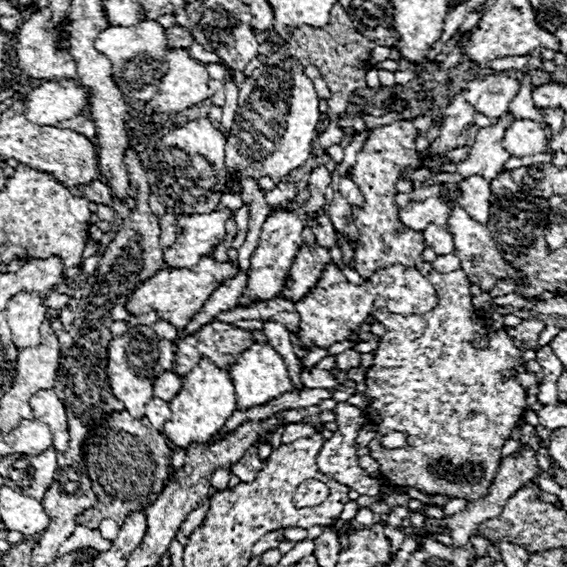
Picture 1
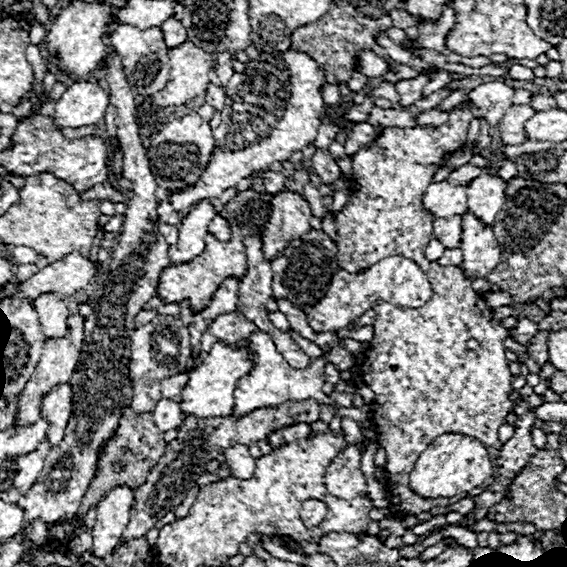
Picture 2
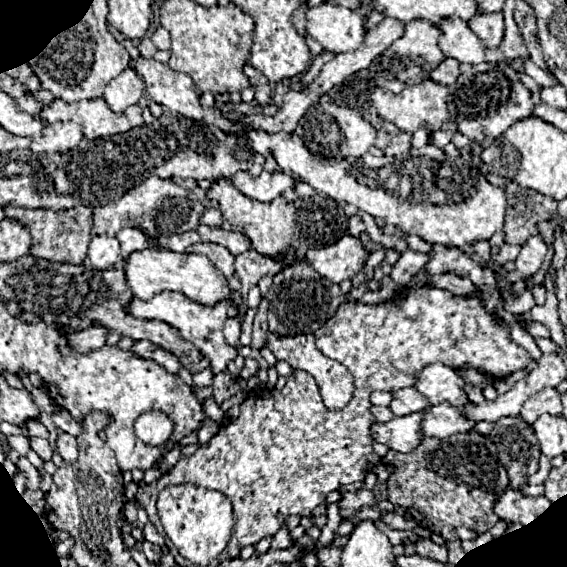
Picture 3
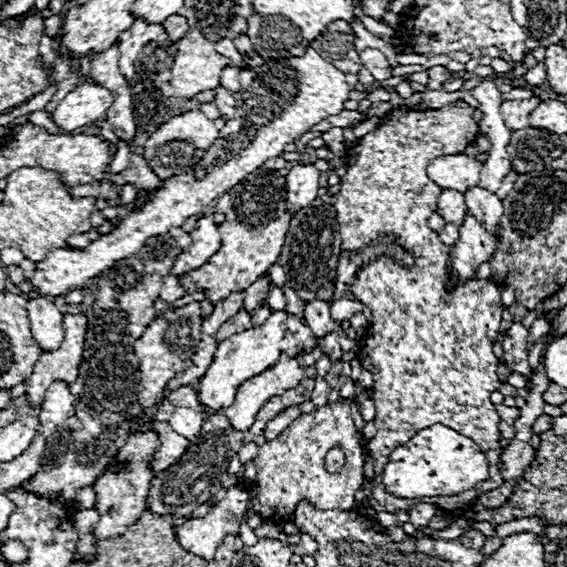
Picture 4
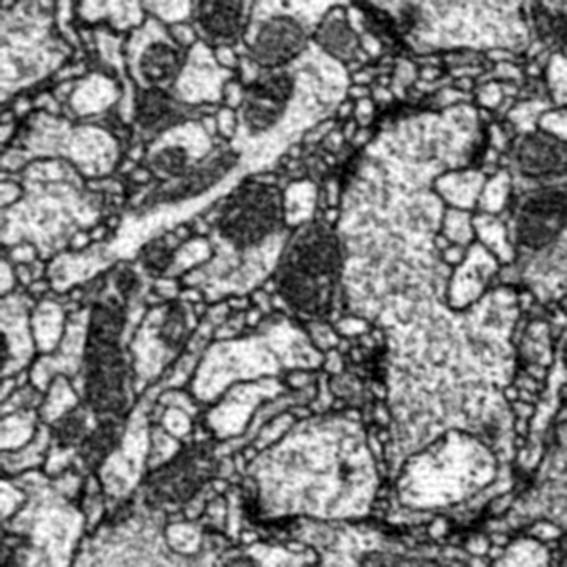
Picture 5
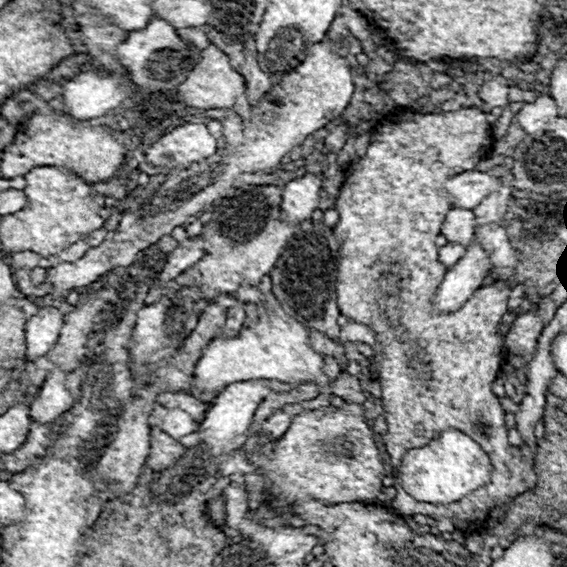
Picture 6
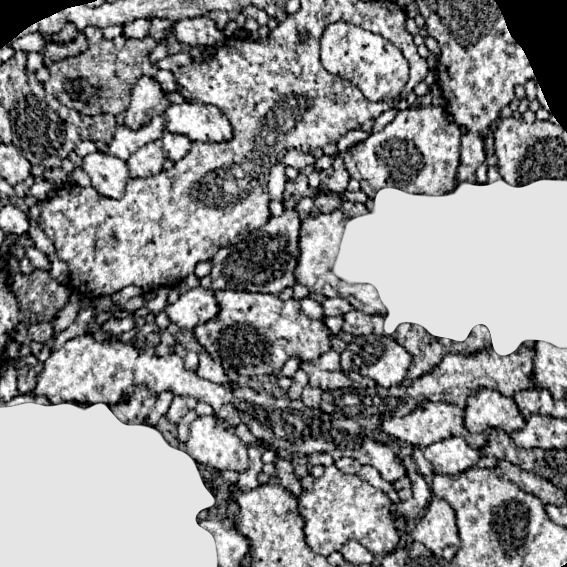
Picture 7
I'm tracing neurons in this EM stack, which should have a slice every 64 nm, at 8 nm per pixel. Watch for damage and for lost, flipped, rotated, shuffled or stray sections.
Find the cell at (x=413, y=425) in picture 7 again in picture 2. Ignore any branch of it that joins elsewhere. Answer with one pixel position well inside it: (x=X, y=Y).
(x=60, y=357)

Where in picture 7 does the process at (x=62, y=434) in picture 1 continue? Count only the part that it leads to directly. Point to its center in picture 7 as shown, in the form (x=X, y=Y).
(x=490, y=407)

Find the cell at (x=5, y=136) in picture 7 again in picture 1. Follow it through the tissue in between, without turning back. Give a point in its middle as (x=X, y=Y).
(x=523, y=139)

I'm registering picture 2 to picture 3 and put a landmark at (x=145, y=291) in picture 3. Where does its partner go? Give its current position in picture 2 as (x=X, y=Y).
(x=221, y=404)

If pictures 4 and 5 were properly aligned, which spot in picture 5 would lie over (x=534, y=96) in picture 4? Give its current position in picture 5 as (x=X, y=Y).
(x=539, y=102)

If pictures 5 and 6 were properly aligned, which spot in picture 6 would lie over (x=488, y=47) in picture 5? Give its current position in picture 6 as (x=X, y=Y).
(x=494, y=53)

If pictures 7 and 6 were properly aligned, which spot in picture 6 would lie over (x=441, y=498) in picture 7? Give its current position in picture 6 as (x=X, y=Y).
(x=15, y=302)

